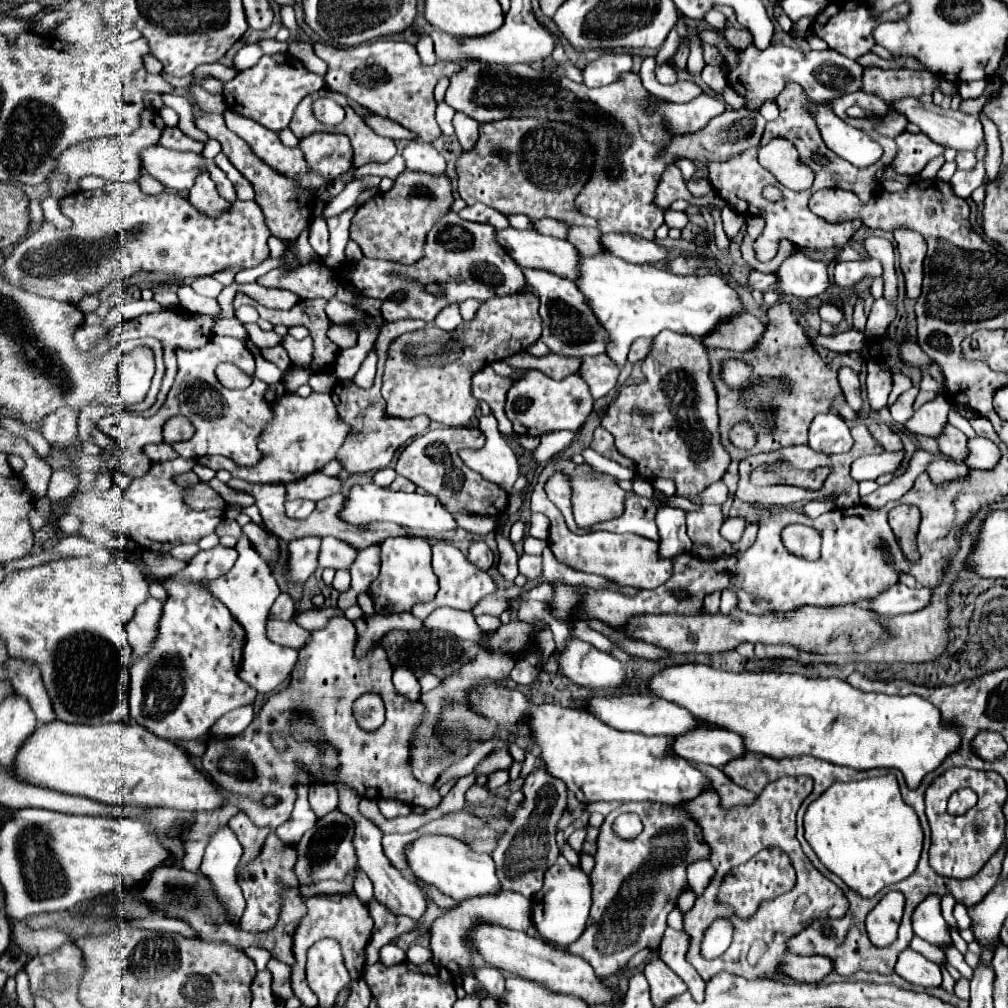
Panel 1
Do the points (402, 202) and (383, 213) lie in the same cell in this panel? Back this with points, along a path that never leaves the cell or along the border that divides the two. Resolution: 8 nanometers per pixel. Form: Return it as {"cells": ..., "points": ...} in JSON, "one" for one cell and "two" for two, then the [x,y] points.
{"cells":"one","points":[[390,208]]}

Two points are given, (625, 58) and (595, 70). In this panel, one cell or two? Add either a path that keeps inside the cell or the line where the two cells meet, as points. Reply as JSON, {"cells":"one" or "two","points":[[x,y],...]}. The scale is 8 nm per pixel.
{"cells":"one","points":[[616,58]]}

